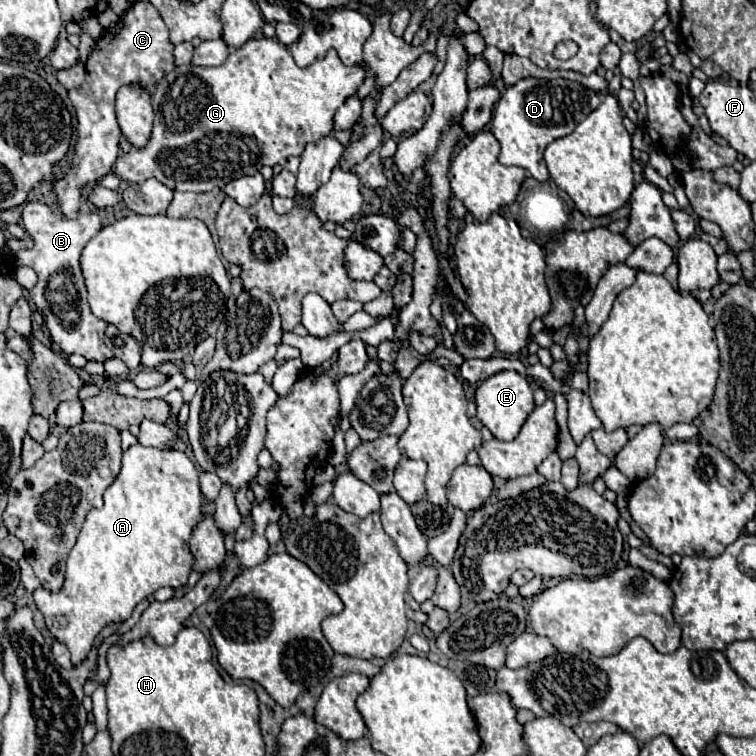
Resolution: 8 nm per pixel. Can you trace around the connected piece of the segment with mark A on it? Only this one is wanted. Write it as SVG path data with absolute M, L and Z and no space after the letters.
M132 445L122 455L122 469L116 481L104 491L104 507L92 509L82 525L82 531L66 561L64 585L58 593L46 589L34 591L34 601L44 615L46 627L54 639L62 641L72 653L72 665L82 665L98 633L110 623L122 623L130 619L134 607L154 595L160 587L172 587L180 591L188 583L188 575L194 565L188 541L194 525L202 519L202 501L198 471L182 451L162 451L154 447Z

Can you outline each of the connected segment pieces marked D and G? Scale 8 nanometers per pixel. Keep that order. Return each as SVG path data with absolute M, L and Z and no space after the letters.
M522 79L508 87L492 115L492 133L500 141L502 165L518 165L534 179L548 181L550 173L544 163L544 149L548 143L570 135L576 125L586 119L600 105L600 95L576 81L568 79Z
M252 37L250 41L246 41L246 45L238 47L238 49L232 49L228 59L218 65L218 67L198 67L198 65L178 65L174 67L154 89L152 93L152 107L154 107L154 129L152 129L152 137L148 141L148 145L144 149L130 149L128 155L120 155L118 161L116 161L116 173L120 179L128 181L128 183L144 183L146 179L154 177L158 179L160 183L164 183L166 187L170 189L176 189L176 191L212 191L214 187L224 187L226 183L238 179L238 177L246 177L246 175L254 175L258 173L264 165L284 165L284 161L288 157L300 157L304 147L308 143L314 143L326 135L332 133L332 117L336 113L336 109L352 95L356 95L356 89L358 85L364 81L364 67L356 65L356 67L346 67L342 65L342 61L338 59L336 51L328 51L328 55L324 59L318 59L316 63L312 63L310 67L306 69L300 69L296 63L294 63L294 57L292 53L288 51L286 45L282 45L280 41L276 39L266 39L266 37Z

